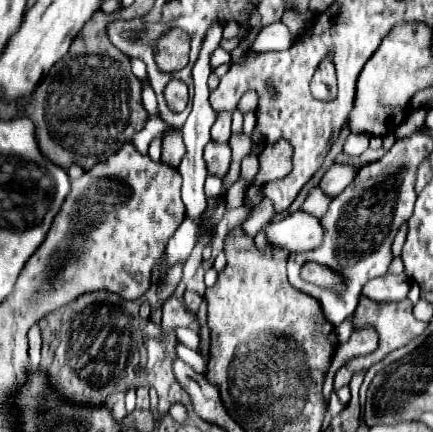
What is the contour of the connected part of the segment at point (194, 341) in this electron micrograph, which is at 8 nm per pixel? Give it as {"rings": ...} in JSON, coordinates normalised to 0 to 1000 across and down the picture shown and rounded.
{"rings":[[[411,757],[411,762],[406,762],[406,771],[411,771],[416,794],[425,794],[430,803],[439,803],[439,808],[448,808],[448,813],[457,813],[457,817],[462,817],[462,780],[457,780],[457,771],[453,771],[453,766],[430,762],[430,757]]]}

